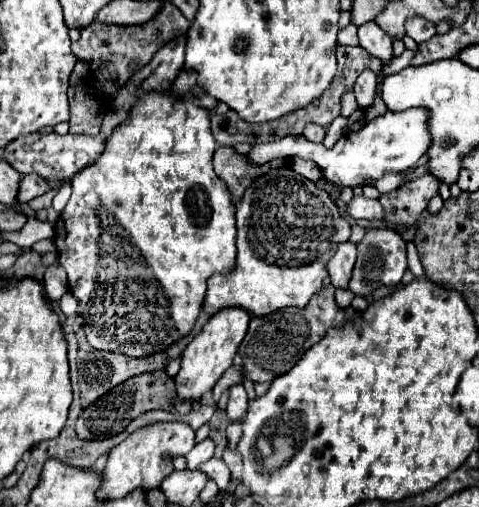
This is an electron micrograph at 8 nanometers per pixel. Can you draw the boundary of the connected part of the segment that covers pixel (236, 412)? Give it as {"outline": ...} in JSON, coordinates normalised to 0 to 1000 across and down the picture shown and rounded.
{"outline":[[[486,759],[478,767],[478,791],[474,791],[474,822],[482,830],[503,830],[516,815],[516,775],[507,759]]]}

